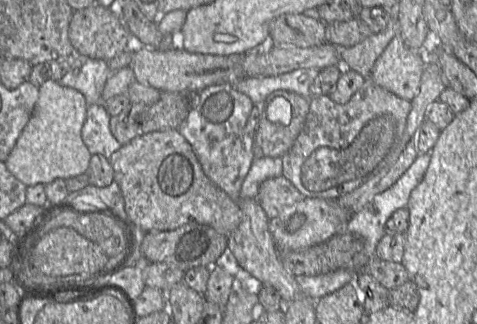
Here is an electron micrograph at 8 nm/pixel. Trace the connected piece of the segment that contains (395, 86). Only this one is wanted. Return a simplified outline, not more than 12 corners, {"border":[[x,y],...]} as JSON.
{"border":[[396,34],[376,59],[371,81],[411,101],[424,52]]}

